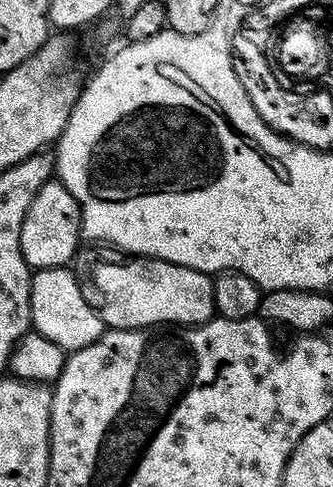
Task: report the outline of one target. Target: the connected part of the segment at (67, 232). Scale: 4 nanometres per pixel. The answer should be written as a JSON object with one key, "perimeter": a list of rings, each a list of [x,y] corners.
{"perimeter":[[[47,181],[41,191],[37,191],[37,199],[29,203],[29,211],[25,211],[25,219],[21,223],[23,258],[35,271],[70,266],[71,256],[74,255],[79,241],[81,242],[82,232],[83,224],[77,199],[73,199],[73,195],[63,186],[62,181]]]}

